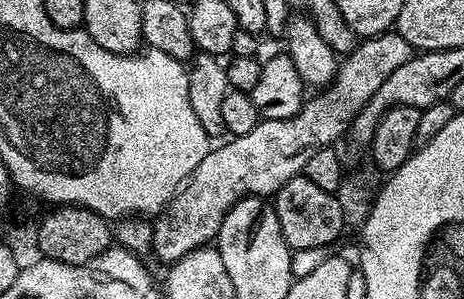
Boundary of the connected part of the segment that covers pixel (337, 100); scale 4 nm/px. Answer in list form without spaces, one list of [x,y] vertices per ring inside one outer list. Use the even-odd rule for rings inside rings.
[[[394,29],[364,38],[356,42],[355,48],[338,64],[335,77],[326,90],[312,94],[315,96],[312,99],[310,96],[304,102],[298,115],[289,119],[260,119],[256,127],[249,129],[249,133],[228,138],[228,143],[223,143],[220,147],[219,144],[212,146],[201,165],[193,169],[186,183],[176,191],[175,198],[167,204],[165,213],[154,220],[155,232],[151,242],[154,258],[159,258],[163,265],[170,265],[185,257],[185,253],[208,246],[218,236],[221,221],[237,201],[241,201],[246,195],[274,196],[275,192],[281,189],[281,185],[285,185],[285,181],[289,181],[294,175],[302,175],[305,161],[309,161],[309,157],[313,157],[317,149],[335,147],[338,139],[348,134],[349,124],[355,114],[370,101],[377,89],[381,89],[381,84],[392,75],[393,69],[405,65],[405,61],[409,61],[412,54],[409,41],[405,41],[405,37],[401,37]]]

